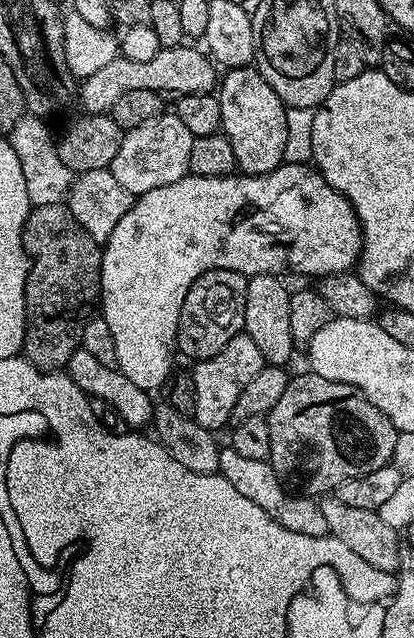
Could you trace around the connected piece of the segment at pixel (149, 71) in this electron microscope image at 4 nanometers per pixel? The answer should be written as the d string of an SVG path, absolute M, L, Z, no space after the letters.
M182 44L162 48L150 61L130 61L119 55L81 82L78 89L81 110L91 115L107 114L121 94L133 89L151 90L164 99L175 99L188 93L213 92L218 83L217 68L205 52L199 51Z

